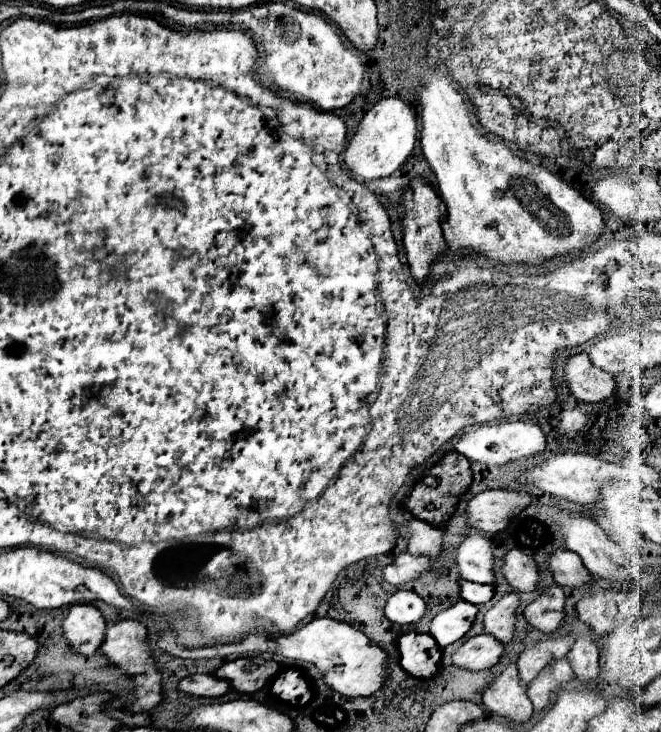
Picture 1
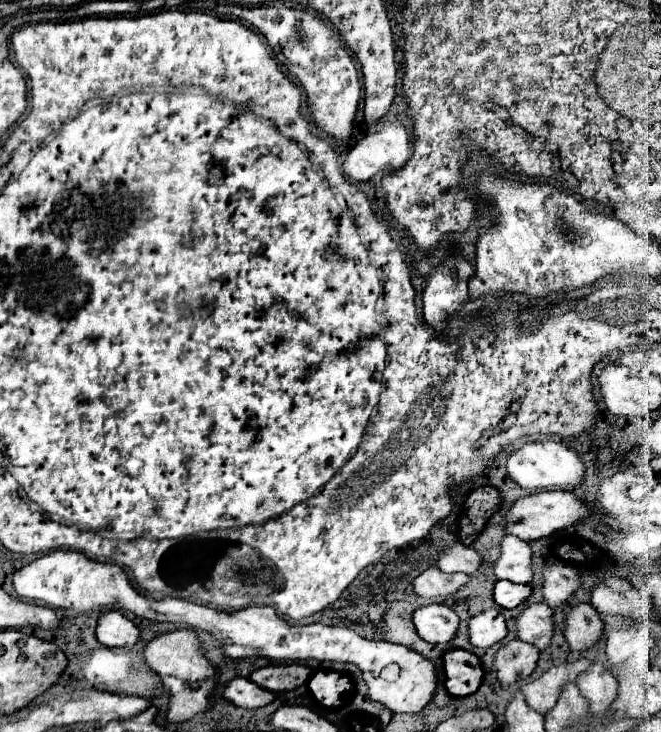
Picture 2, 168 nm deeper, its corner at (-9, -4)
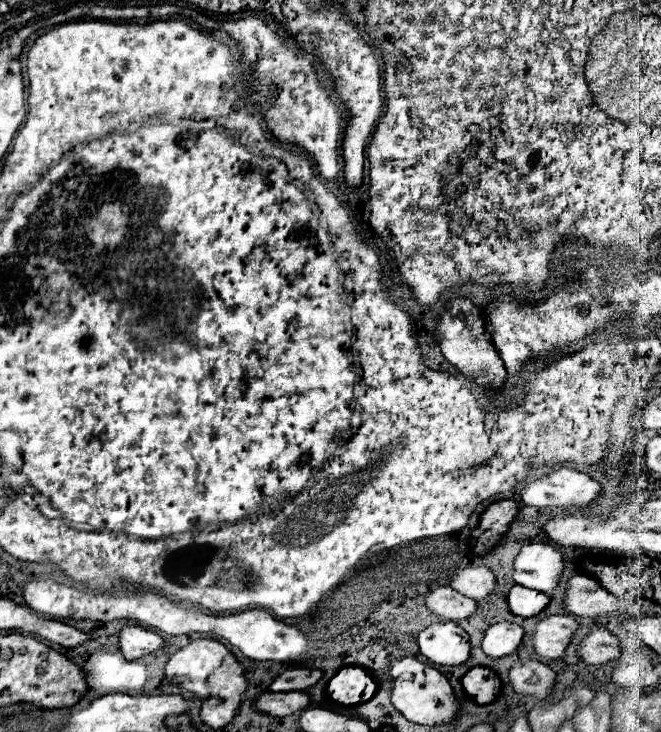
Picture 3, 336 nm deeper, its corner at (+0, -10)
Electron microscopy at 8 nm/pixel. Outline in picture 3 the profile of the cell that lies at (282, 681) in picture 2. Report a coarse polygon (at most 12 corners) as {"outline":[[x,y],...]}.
{"outline":[[286,669],[268,691],[304,691],[322,673],[318,669]]}

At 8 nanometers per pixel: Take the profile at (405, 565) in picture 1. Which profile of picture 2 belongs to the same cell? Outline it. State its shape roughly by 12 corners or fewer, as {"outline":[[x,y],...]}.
{"outline":[[429,567],[413,581],[425,599],[447,599],[467,581],[465,573],[447,575]]}

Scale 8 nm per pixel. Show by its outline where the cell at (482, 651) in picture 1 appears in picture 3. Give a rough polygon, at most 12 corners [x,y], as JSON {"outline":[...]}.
{"outline":[[538,659],[514,663],[510,685],[520,695],[548,697],[554,671]]}

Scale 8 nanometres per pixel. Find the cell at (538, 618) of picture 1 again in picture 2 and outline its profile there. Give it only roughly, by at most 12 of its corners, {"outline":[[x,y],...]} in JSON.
{"outline":[[577,605],[565,621],[571,649],[593,647],[603,619],[593,605]]}

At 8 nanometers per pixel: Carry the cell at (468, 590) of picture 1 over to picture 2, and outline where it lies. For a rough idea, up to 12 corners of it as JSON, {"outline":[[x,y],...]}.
{"outline":[[497,581],[493,599],[515,609],[529,599],[531,585]]}

